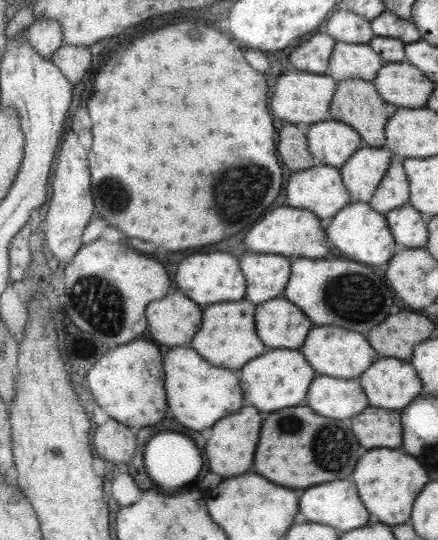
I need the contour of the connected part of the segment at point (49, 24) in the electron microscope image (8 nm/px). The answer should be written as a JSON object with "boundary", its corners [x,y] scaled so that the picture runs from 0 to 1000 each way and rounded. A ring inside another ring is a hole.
{"boundary":[[[121,35],[80,37],[50,57],[55,76],[89,107],[114,111],[121,98],[144,83],[137,48]]]}

